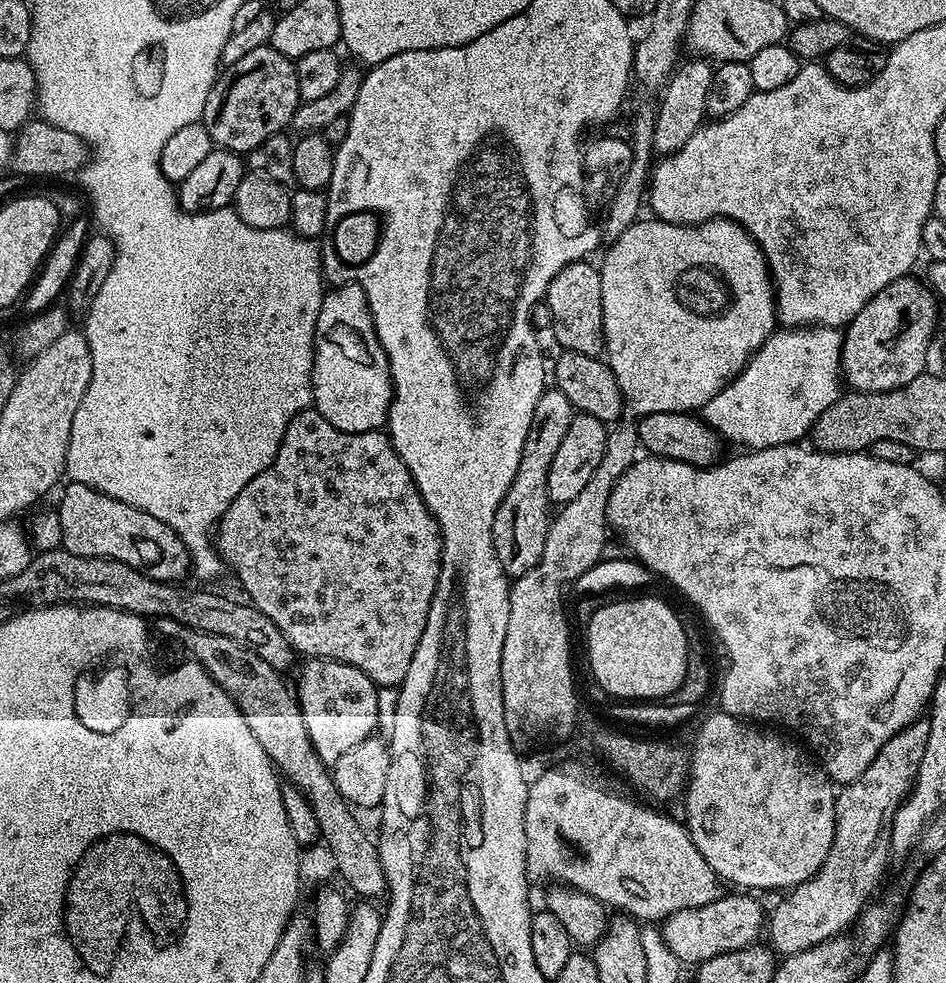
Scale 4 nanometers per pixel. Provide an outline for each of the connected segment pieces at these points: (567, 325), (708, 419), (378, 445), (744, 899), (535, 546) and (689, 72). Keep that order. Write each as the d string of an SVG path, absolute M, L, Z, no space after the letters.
M587 259L567 264L548 287L546 303L550 317L550 333L566 352L600 356L604 350L604 323L602 322L602 278L600 269Z
M805 326L773 331L772 337L748 359L747 366L704 404L704 423L709 424L725 441L744 444L740 446L748 450L803 441L803 436L815 429L816 419L842 394L840 355L843 341L843 331L838 328Z
M309 410L299 412L290 422L290 426L286 426L286 434L282 438L282 446L278 446L278 454L274 458L274 462L266 470L262 470L262 474L258 474L258 478L246 482L246 487L242 489L242 494L238 494L238 498L234 498L230 502L226 514L220 519L219 524L214 529L214 543L216 551L220 553L221 560L230 569L230 572L232 568L233 574L240 579L241 586L248 591L249 597L247 596L247 599L250 601L252 607L258 609L262 614L266 614L266 618L270 618L274 622L274 626L278 626L278 630L282 630L282 634L292 643L293 649L299 655L301 652L301 657L346 662L350 666L362 670L362 674L366 674L379 687L397 687L403 684L406 678L406 670L410 670L410 662L414 658L414 650L418 650L418 638L422 638L422 630L426 626L426 618L430 614L430 602L434 598L434 590L438 582L438 570L440 569L440 527L436 524L436 519L430 514L428 507L422 502L420 491L416 489L416 483L412 481L410 470L404 465L402 458L398 458L391 440L388 439L383 431L343 432L342 430L338 430L338 426L330 426L330 422L326 422L326 418L322 418L322 414L318 411Z
M736 894L740 896L721 895L720 899L706 906L678 910L663 921L662 931L666 946L679 958L681 965L699 966L710 958L718 958L718 954L726 954L730 950L749 948L761 939L762 929L766 924L766 912L752 894Z
M546 388L534 408L530 431L526 434L522 448L518 474L514 476L506 498L495 514L494 526L491 527L495 556L510 578L524 575L541 560L550 521L548 508L551 509L552 506L546 480L549 478L549 468L554 455L558 454L559 443L565 438L575 415L576 411L569 399L555 388Z
M688 58L677 67L676 71L668 77L667 84L659 93L658 107L656 109L656 122L654 124L654 146L653 153L663 158L682 150L690 138L705 123L708 111L706 110L706 96L710 94L712 82L713 65L704 58Z

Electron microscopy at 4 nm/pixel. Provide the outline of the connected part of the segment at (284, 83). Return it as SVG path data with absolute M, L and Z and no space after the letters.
M265 46L250 50L250 54L227 65L217 75L204 107L202 122L215 147L247 154L262 146L266 138L284 132L291 125L292 115L300 103L295 63L278 54L278 50Z

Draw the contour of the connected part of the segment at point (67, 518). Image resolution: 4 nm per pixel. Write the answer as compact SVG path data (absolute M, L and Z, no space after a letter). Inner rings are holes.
M71 482L65 483L65 485L64 493L60 496L58 515L61 522L61 545L70 554L126 562L134 570L138 570L155 580L180 582L183 581L184 575L189 575L188 551L182 538L178 538L178 534L174 530L170 530L170 526L166 526L166 522L158 522L158 518L154 518L154 514L146 514L146 510L126 506L126 502L118 502L90 486Z

